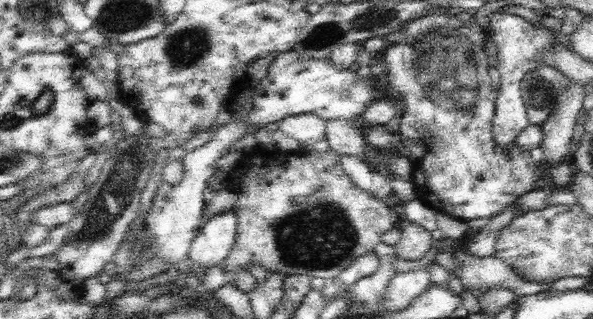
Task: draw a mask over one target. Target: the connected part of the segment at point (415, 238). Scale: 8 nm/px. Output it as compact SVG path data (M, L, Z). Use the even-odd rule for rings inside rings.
M407 223L400 229L401 236L394 245L397 257L407 261L417 261L435 244L431 232L415 223Z

